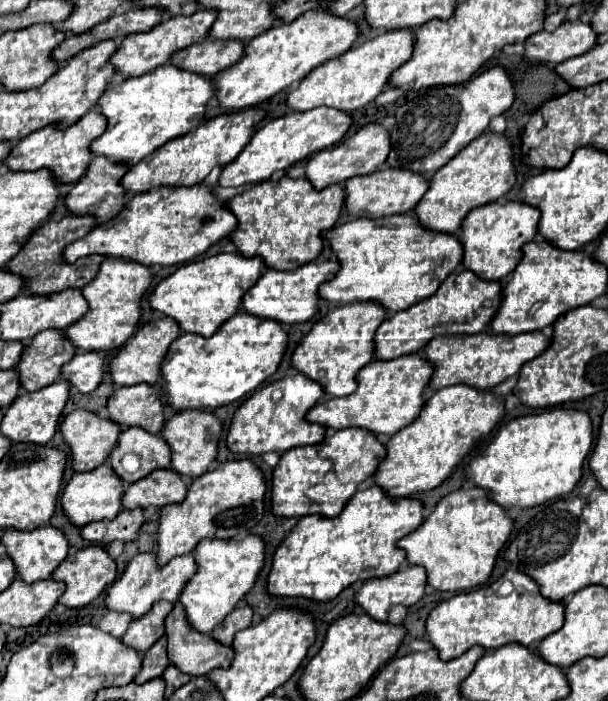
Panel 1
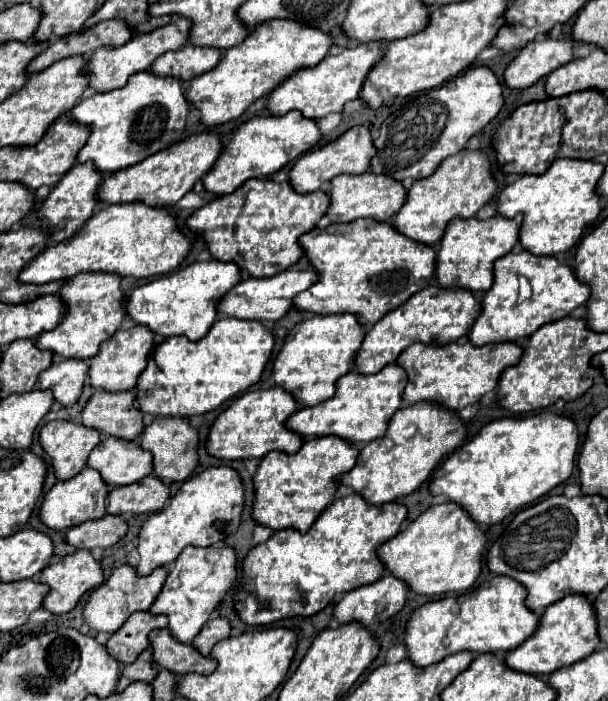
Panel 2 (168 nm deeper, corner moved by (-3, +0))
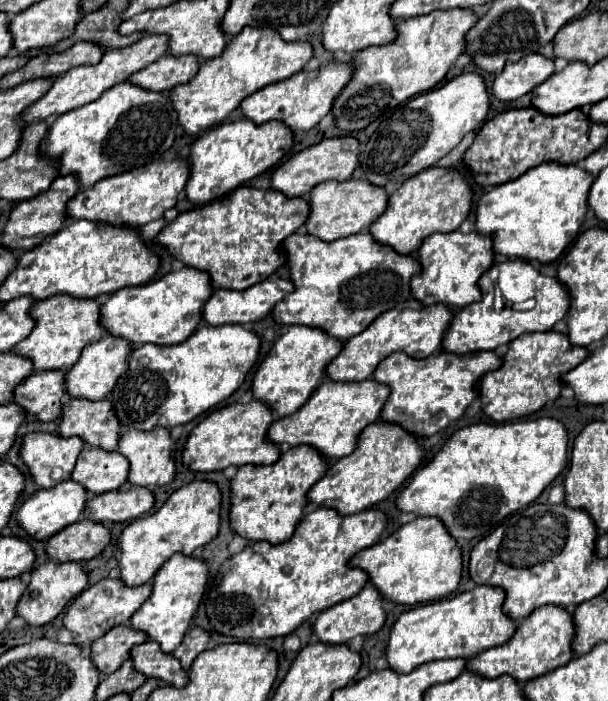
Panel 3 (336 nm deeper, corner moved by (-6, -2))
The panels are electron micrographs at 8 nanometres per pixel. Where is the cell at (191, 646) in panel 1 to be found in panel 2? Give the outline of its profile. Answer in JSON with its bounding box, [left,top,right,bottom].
[150,630,216,674]

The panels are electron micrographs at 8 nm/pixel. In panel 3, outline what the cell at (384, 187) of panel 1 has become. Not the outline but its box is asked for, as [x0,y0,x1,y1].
[307,180,387,240]

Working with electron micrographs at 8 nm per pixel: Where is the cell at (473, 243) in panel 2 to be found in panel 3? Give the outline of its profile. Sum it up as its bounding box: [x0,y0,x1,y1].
[411,230,493,308]

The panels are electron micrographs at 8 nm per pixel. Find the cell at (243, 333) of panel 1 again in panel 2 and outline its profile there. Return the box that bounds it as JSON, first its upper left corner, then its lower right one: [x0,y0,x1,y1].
[132,318,274,418]

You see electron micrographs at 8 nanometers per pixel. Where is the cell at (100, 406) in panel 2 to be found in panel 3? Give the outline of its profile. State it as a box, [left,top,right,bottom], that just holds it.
[61,400,121,450]

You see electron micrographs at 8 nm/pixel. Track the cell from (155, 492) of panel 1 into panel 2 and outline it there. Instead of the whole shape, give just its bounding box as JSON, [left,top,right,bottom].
[108,476,170,514]

